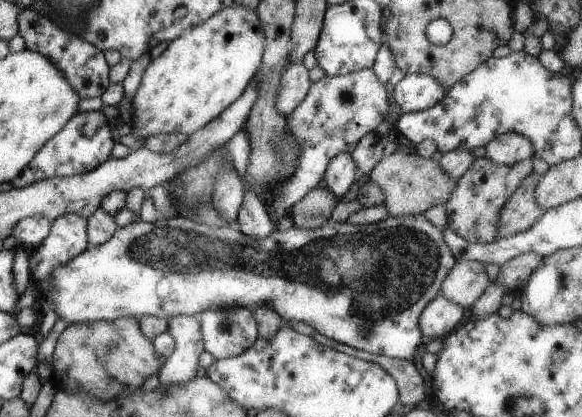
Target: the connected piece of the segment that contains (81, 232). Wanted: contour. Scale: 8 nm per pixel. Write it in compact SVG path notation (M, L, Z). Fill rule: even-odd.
M64 214L53 220L48 237L30 256L31 277L44 289L50 287L53 267L66 265L76 255L88 248L87 218L76 214Z

